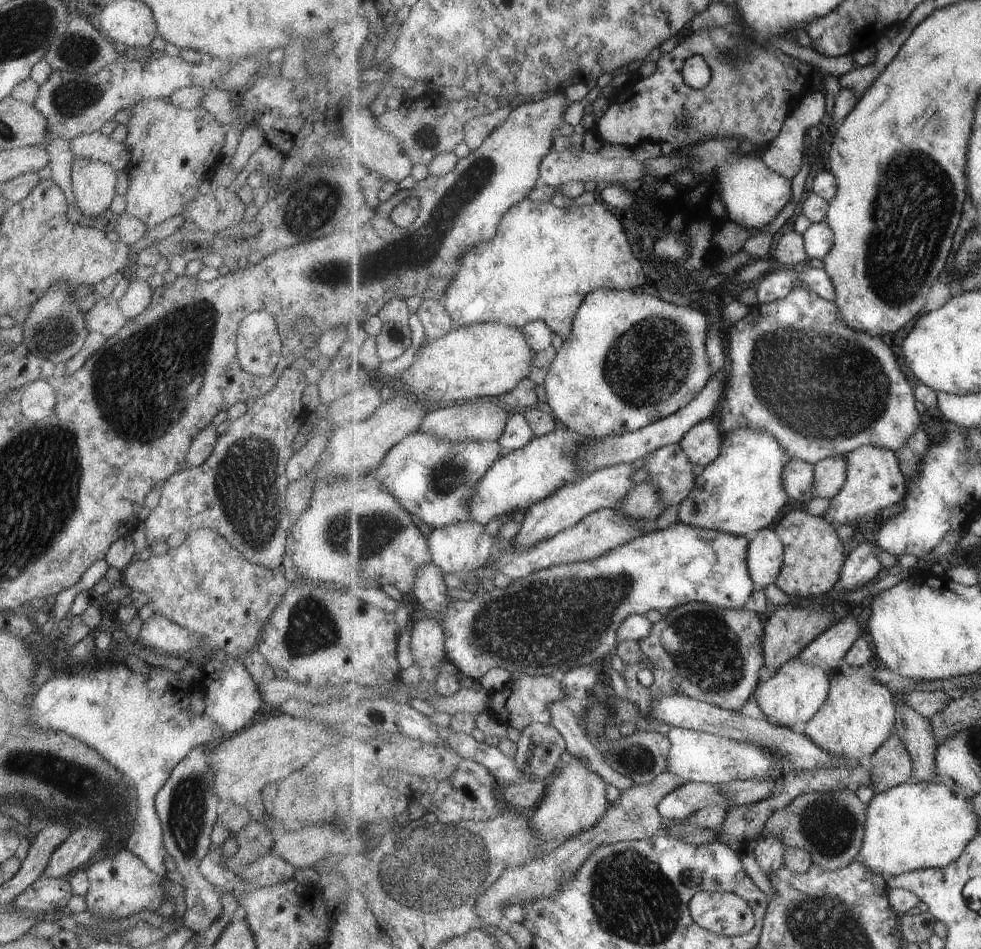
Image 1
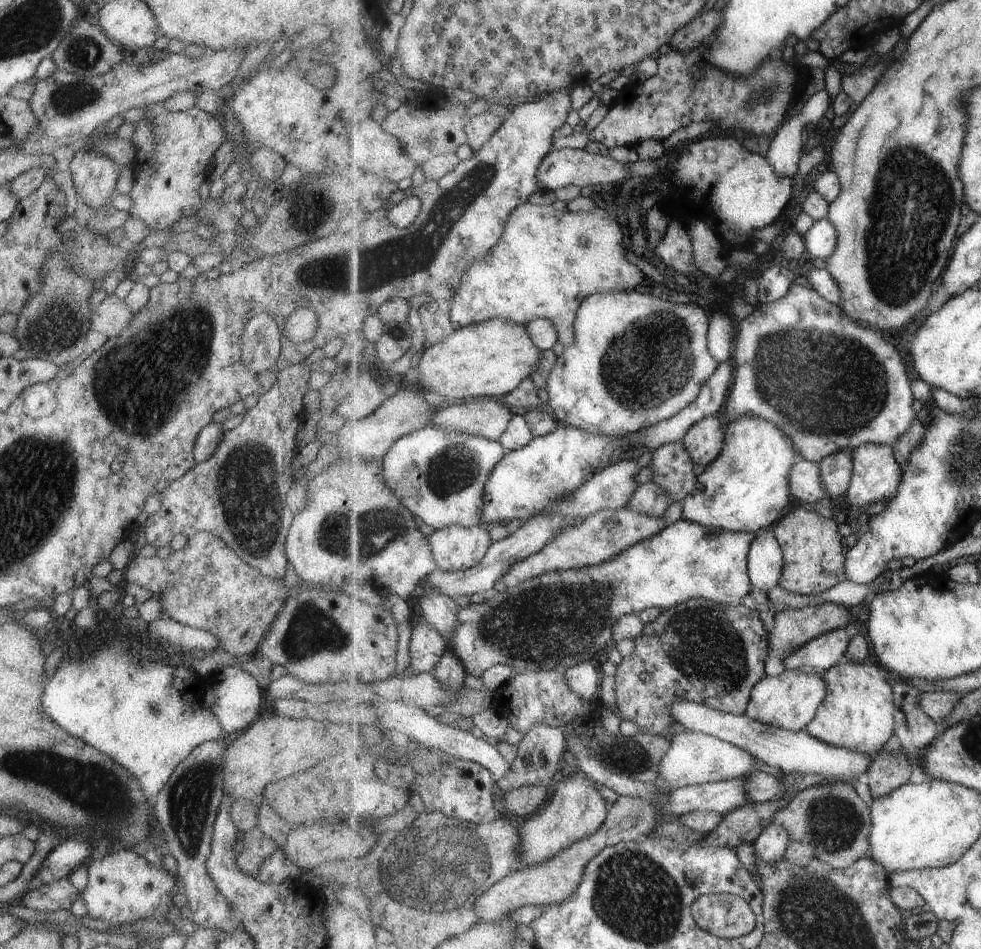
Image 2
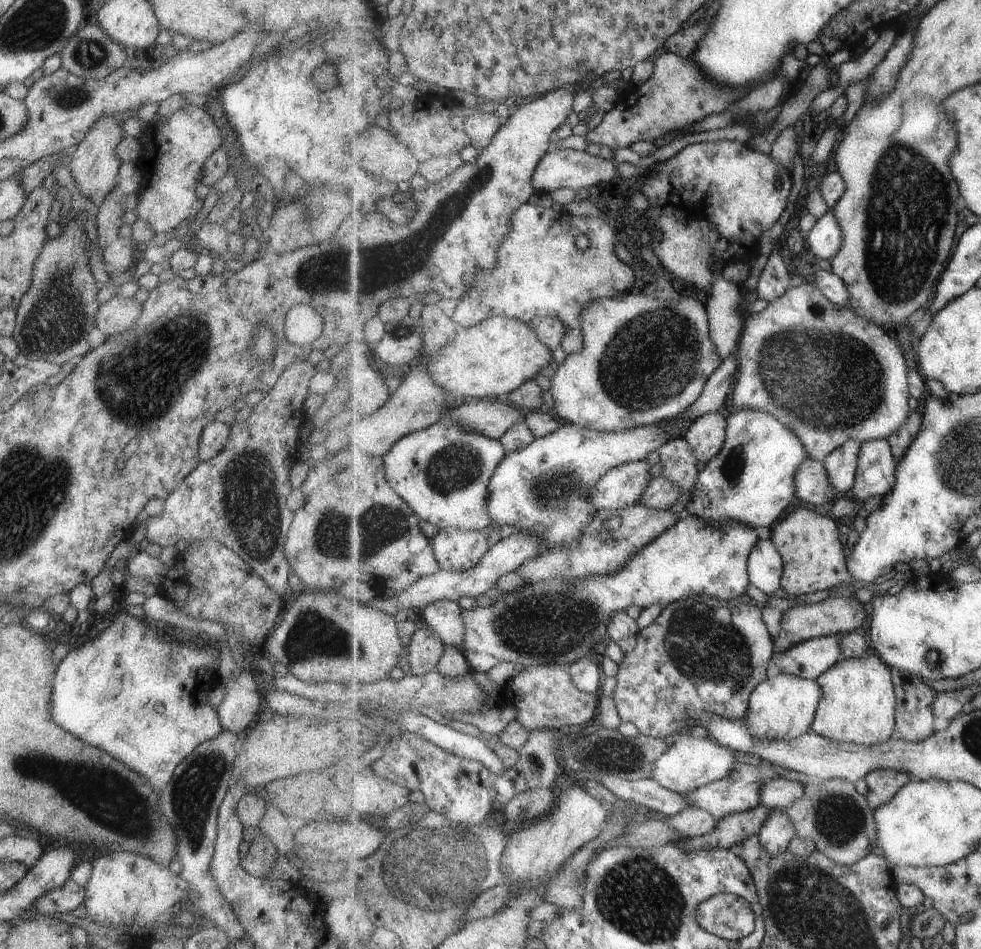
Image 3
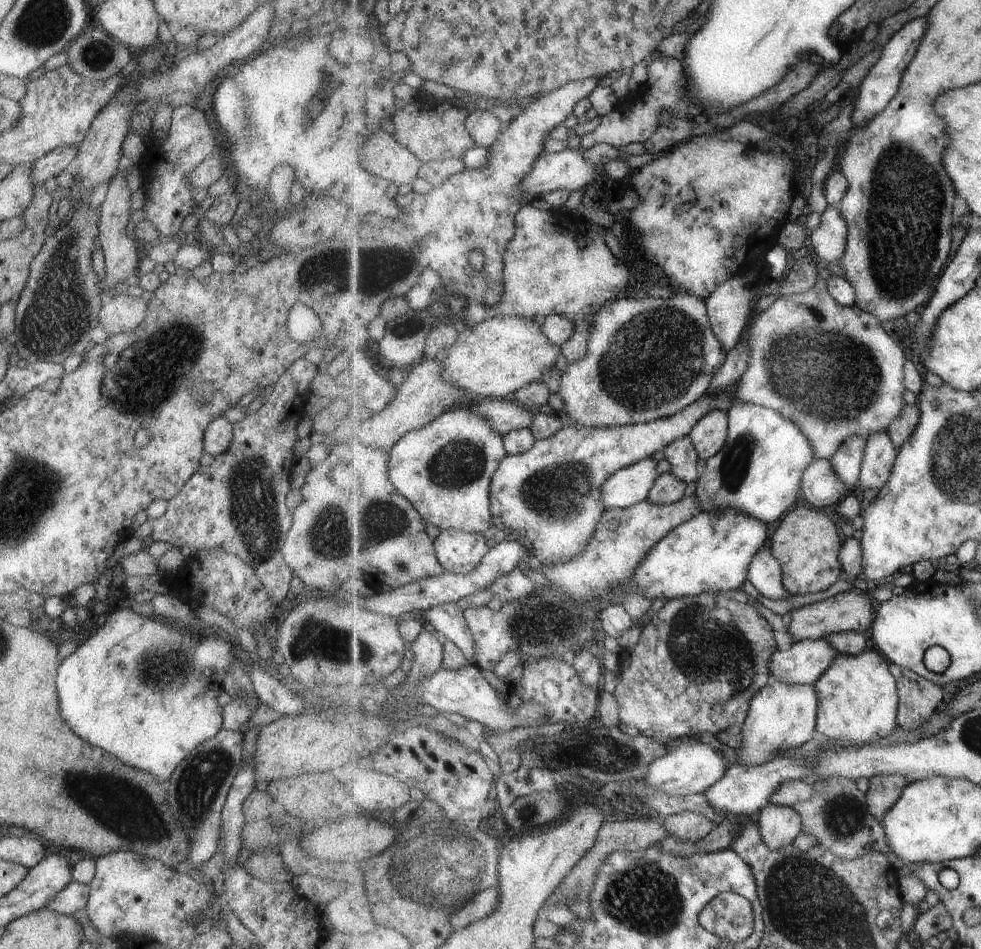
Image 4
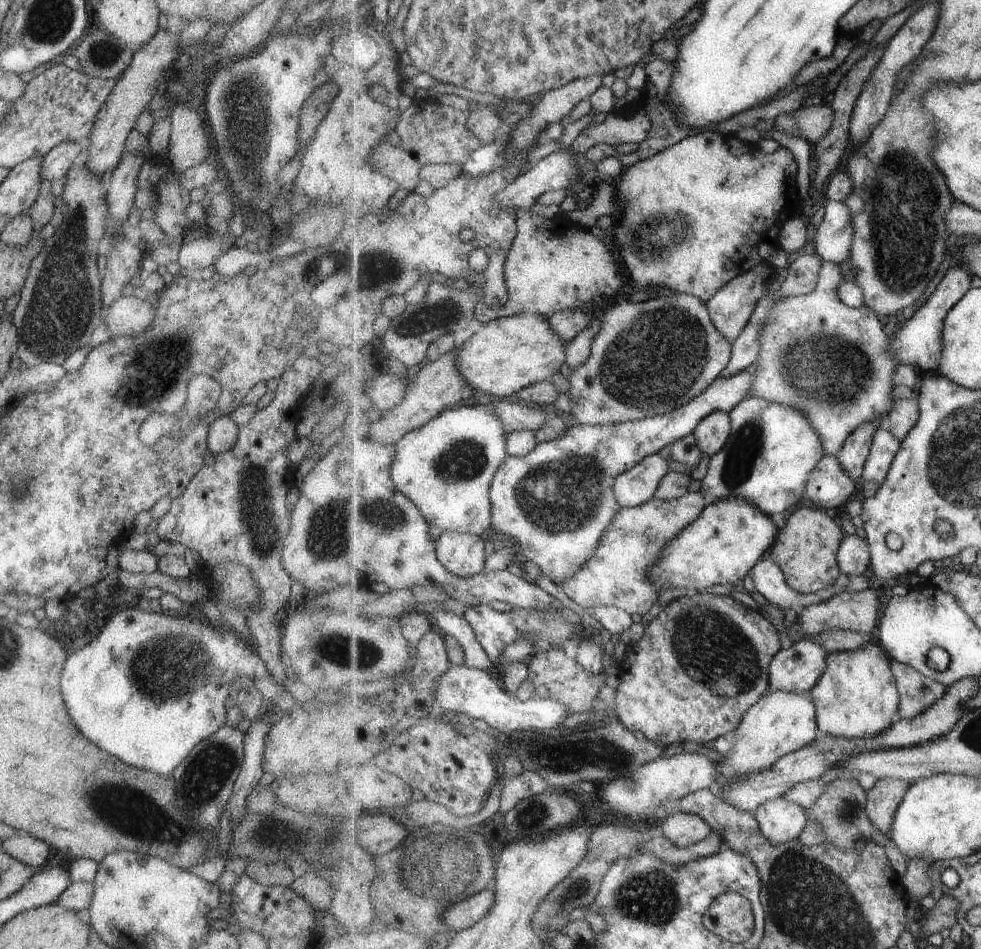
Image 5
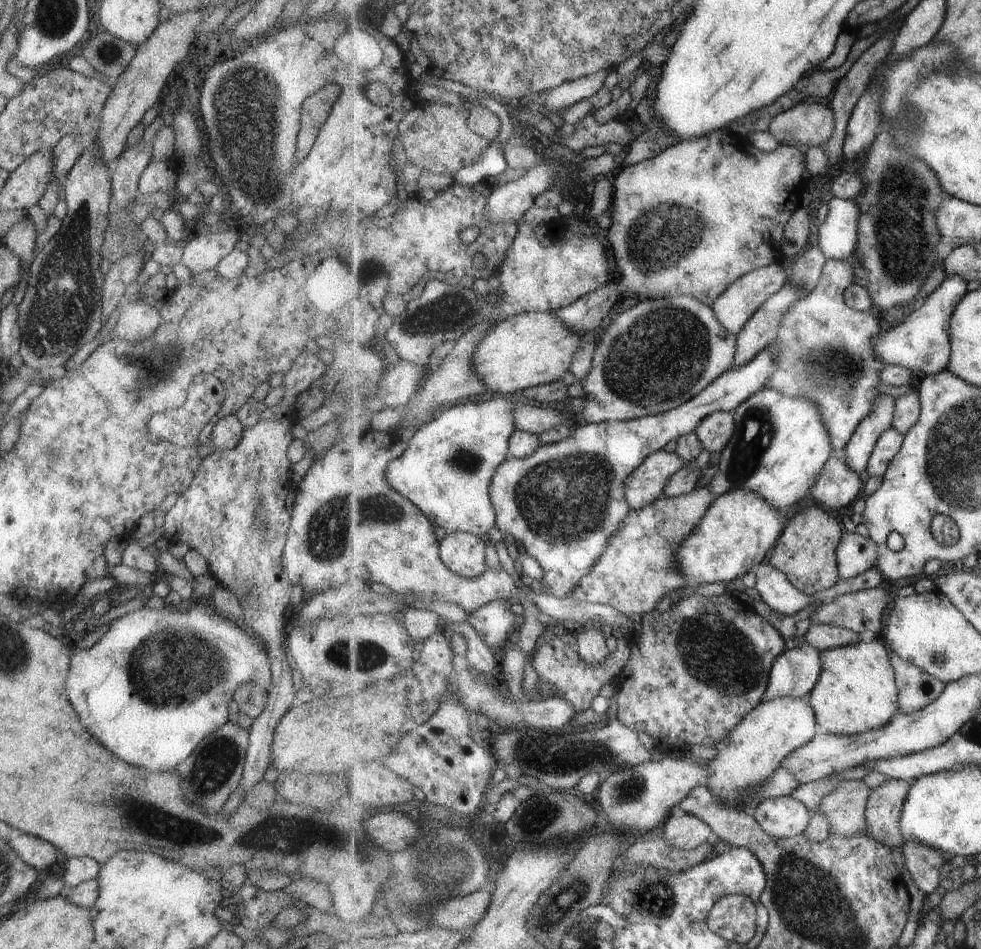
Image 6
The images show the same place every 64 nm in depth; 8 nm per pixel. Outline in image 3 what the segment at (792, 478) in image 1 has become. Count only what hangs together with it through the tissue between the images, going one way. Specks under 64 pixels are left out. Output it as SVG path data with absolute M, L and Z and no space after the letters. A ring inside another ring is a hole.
M805 460L796 473L796 497L819 506L831 502L835 495L822 462Z

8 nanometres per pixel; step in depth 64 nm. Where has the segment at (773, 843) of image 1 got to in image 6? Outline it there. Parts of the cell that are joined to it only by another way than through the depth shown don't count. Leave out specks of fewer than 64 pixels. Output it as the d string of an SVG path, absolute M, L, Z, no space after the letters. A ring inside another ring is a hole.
M792 795L765 798L752 813L763 830L777 840L804 833L809 828L813 815L805 802Z

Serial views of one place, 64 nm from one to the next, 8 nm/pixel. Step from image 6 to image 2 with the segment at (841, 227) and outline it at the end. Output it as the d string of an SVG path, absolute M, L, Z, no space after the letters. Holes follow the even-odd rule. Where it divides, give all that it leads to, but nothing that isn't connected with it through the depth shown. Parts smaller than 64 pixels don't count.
M831 219L817 221L803 235L807 252L812 258L827 261L835 252L839 242L839 234Z

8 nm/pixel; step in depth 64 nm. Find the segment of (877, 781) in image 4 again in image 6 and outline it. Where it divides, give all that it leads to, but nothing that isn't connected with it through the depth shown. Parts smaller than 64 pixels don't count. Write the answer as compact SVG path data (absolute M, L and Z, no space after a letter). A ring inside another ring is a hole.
M889 779L873 789L866 810L871 838L886 844L889 848L902 848L901 814L907 802L912 782L903 779Z

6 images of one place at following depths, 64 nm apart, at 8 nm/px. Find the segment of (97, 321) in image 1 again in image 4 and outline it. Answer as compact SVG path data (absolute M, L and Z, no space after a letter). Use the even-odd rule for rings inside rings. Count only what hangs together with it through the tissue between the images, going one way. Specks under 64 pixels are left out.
M115 295L100 306L98 324L107 335L129 332L136 328L146 316L146 300L131 295Z

